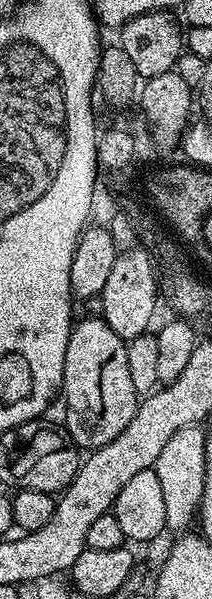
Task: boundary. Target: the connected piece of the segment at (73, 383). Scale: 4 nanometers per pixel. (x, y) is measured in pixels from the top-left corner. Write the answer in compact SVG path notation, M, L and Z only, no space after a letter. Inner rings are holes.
M89 315L73 324L66 343L62 401L63 397L63 424L72 436L72 442L84 451L118 439L118 435L126 431L126 423L134 419L138 395L130 379L128 347L124 338L104 322L103 316Z

